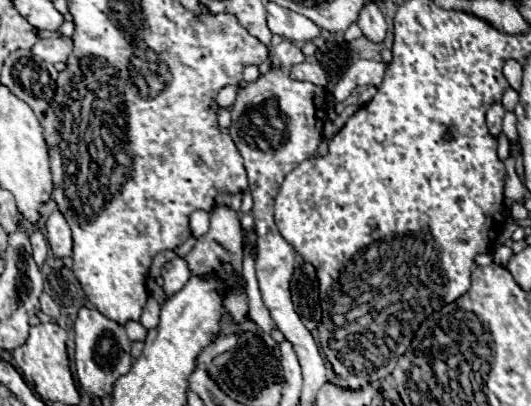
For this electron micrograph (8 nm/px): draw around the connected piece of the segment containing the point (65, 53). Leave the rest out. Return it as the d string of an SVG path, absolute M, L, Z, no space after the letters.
M40 38L32 46L32 52L52 64L66 62L68 56L72 54L72 40L70 38Z

